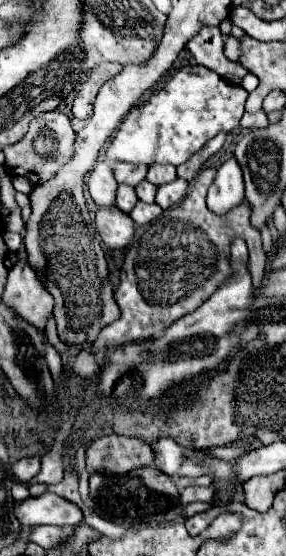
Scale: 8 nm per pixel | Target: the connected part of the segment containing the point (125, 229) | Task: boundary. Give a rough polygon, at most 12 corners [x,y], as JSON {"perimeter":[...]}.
{"perimeter":[[115,206],[99,208],[101,240],[121,250],[133,240],[135,222]]}

